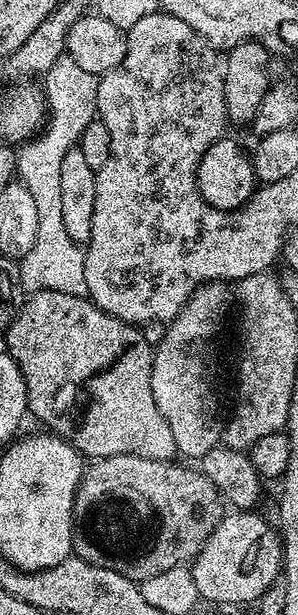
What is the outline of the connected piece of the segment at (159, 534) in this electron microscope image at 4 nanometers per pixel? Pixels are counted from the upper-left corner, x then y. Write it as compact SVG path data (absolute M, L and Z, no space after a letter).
M134 455L90 462L73 506L73 555L134 581L192 564L219 525L223 500L200 469L179 464Z

